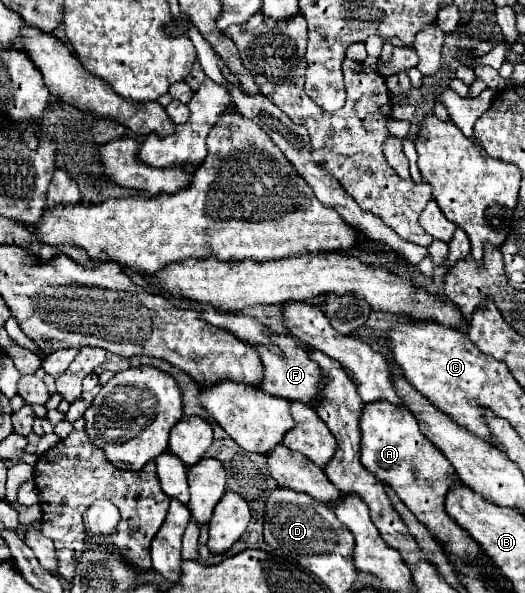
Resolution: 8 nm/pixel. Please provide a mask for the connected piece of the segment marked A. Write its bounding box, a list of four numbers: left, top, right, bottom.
[359,401,487,561]

